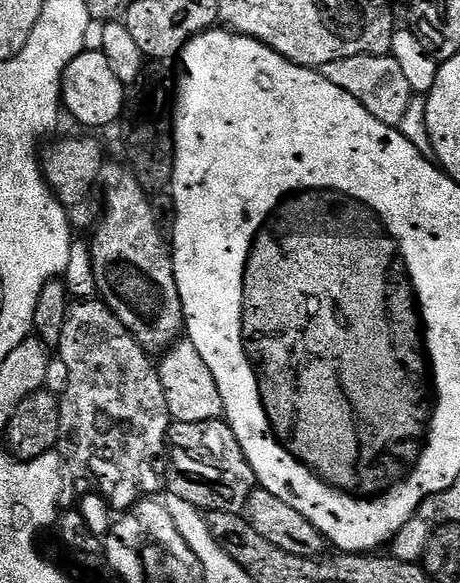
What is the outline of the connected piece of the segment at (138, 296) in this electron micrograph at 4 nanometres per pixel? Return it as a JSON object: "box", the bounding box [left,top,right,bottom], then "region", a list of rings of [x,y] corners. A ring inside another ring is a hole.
{"box":[89,169,184,353],"region":[[[121,169],[122,171],[110,171],[107,170],[104,175],[104,183],[106,179],[106,212],[102,215],[102,224],[94,231],[94,240],[89,240],[89,248],[91,255],[91,267],[94,270],[95,289],[96,295],[101,302],[105,303],[111,313],[114,314],[121,323],[130,330],[130,334],[137,339],[138,344],[145,349],[148,353],[162,353],[167,350],[183,334],[184,320],[182,317],[182,302],[180,301],[180,295],[176,289],[176,277],[174,276],[174,260],[171,252],[162,244],[162,235],[158,232],[158,223],[154,220],[154,211],[150,208],[148,200],[148,192],[144,190],[134,179],[134,176],[130,174],[129,170]]]}

